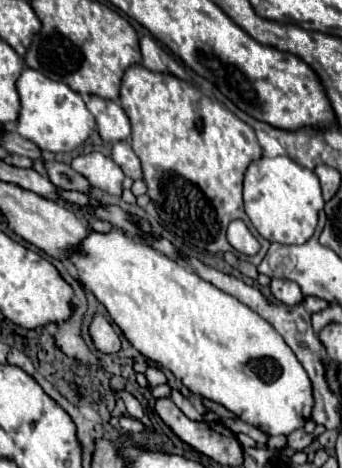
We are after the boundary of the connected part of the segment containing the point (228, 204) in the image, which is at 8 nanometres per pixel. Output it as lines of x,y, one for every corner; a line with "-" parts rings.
141,64
125,70
119,104
131,120
131,146
141,160
147,194
165,228
201,250
213,254
235,252
225,238
225,230
231,220
239,218
261,244
261,250
249,256
249,262
257,266
267,254
269,240
247,218
241,196
243,174
261,156
255,130
191,82
173,74
151,72

